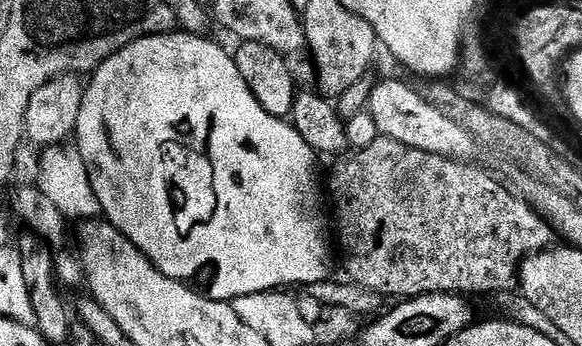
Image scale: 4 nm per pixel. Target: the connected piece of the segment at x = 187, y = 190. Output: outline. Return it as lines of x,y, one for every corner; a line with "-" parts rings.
183,31
143,37
103,61
91,74
92,82
87,82
82,111
78,115
74,145
82,155
82,163
86,163
90,187
94,187
94,195
98,195
103,220
126,235
126,239
130,239
130,243
144,253
150,264
170,279
188,283
207,265
213,265
216,274
212,277
210,295
215,301
230,303
242,295
270,293
288,287
284,285
307,287
327,281
330,277
328,264
332,261
332,249
328,246
330,221
324,218
326,197
322,192
322,181
316,178
317,154
313,153
306,139
298,135
292,124
285,118
270,115
270,111
266,111
262,103
254,99
250,87
246,87
246,79
242,79
242,71
238,71
235,56
210,38
208,35

